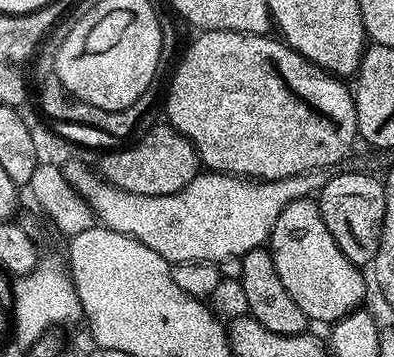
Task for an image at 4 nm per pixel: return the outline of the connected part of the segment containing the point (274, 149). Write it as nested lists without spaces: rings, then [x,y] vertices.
[[[206,30],[195,35],[197,38],[188,46],[184,59],[176,66],[172,74],[172,83],[168,86],[168,116],[167,121],[182,136],[192,142],[201,163],[209,171],[236,175],[240,178],[264,179],[266,181],[282,180],[284,177],[298,176],[313,170],[324,170],[328,166],[336,166],[352,150],[352,145],[358,142],[356,128],[356,100],[351,89],[343,86],[341,79],[335,74],[329,74],[321,66],[315,66],[298,52],[294,52],[285,42],[276,36],[263,34],[243,34],[233,30]]]

